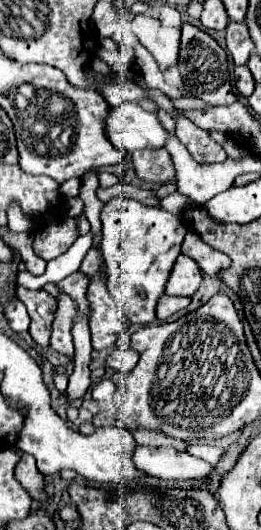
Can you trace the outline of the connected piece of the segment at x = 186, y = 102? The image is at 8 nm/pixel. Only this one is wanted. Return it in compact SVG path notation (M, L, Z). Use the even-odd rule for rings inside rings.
M181 96L181 98L173 100L173 106L175 108L203 108L207 104L201 102L201 100L197 100L197 98L193 98L193 96Z

